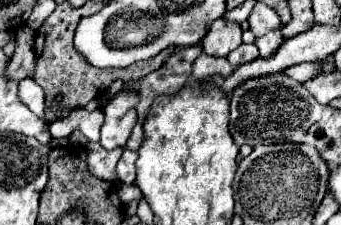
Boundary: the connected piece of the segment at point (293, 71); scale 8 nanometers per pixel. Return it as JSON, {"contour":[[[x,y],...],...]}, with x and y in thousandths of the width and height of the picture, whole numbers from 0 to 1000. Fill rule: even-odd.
{"contour":[[[880,280],[880,289],[868,289],[868,298],[850,298],[850,307],[833,316],[833,324],[839,324],[845,342],[868,351],[868,360],[891,360],[891,351],[903,351],[903,342],[933,333],[933,316],[938,316],[938,280]]]}

